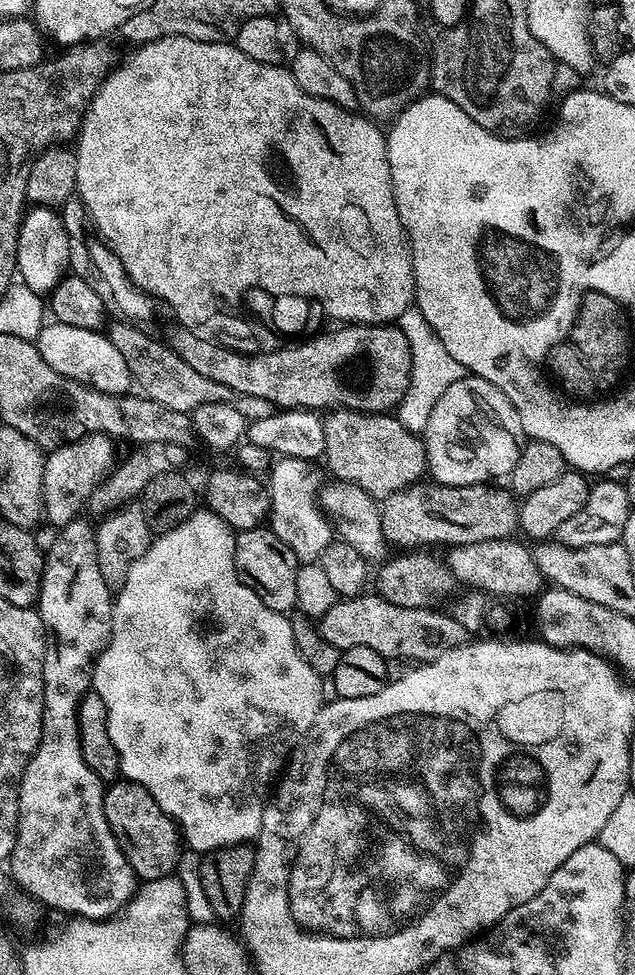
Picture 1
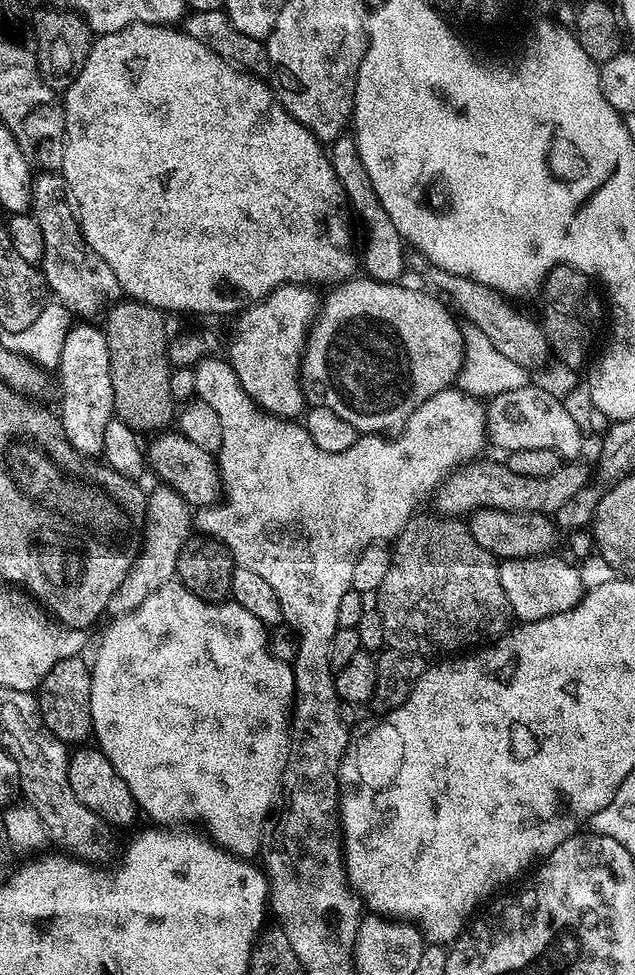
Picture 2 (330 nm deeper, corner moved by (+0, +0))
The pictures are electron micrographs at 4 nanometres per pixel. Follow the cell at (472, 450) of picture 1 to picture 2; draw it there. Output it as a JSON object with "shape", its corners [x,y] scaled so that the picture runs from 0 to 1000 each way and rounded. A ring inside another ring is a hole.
{"shape":[[[843,396],[773,407],[767,411],[762,428],[765,447],[773,458],[776,455],[778,458],[789,459],[789,465],[794,466],[816,462],[872,462],[883,468],[887,464],[901,464],[901,447],[907,447],[909,439],[894,439],[894,435],[882,431],[882,423],[891,422],[887,409],[876,413],[876,418],[868,416],[863,427],[869,427],[869,431],[857,431],[857,423],[844,423],[844,418],[857,418],[871,407],[868,401]],[[850,435],[863,435],[863,455],[850,455],[850,447],[844,447],[844,443],[850,443]]]}

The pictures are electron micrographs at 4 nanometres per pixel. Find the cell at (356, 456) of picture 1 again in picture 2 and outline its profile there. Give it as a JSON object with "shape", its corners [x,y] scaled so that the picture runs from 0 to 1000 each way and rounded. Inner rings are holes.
{"shape":[[[745,474],[718,481],[699,495],[687,502],[685,524],[701,531],[731,531],[756,521],[776,521],[792,525],[822,525],[827,527],[872,527],[910,503],[924,501],[929,495],[929,484],[913,474],[888,474],[872,486],[860,486],[860,490],[822,490],[822,486],[809,486],[798,475],[756,476]]]}

